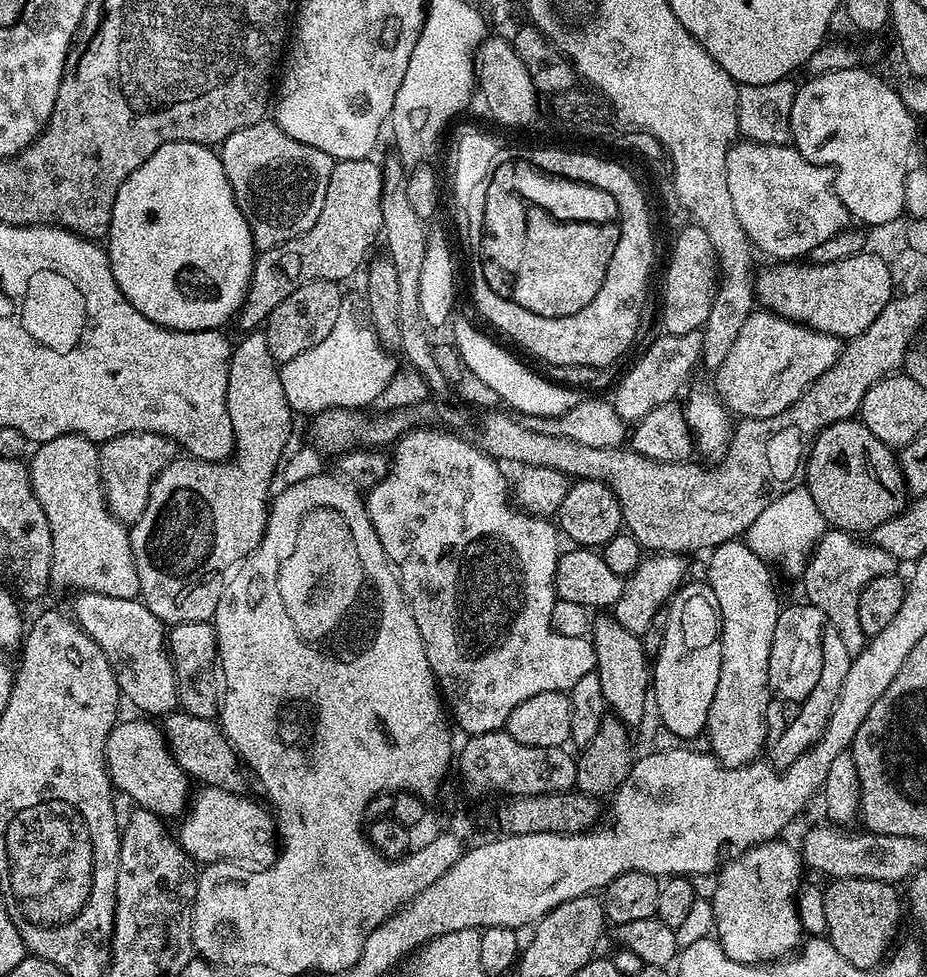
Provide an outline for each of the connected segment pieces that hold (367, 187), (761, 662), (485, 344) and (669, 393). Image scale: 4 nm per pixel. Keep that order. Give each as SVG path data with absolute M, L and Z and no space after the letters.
M375 159L366 160L338 160L333 163L330 183L326 186L326 198L322 201L322 214L318 214L318 222L306 230L298 238L290 238L277 248L271 248L265 252L260 252L252 262L252 277L246 290L246 298L242 302L239 312L234 320L240 323L240 332L247 334L259 329L267 321L268 315L282 302L282 298L287 298L298 290L308 280L334 280L345 282L356 271L361 271L362 265L369 259L368 251L372 248L372 243L377 243L382 232L382 182L384 181L384 170L379 163L375 164Z
M739 539L727 540L711 549L708 558L706 582L714 590L714 598L718 598L722 618L722 670L718 670L718 690L714 690L714 702L710 702L707 747L725 768L737 768L753 763L759 757L756 755L765 751L768 742L770 646L774 642L782 601L776 597L776 588L772 585L773 569L762 558L758 558L758 554L750 551L747 543Z
M455 317L453 319L452 334L456 348L460 354L459 361L466 365L472 374L488 389L494 390L497 399L509 405L509 409L516 409L519 415L536 417L557 417L568 410L574 409L586 399L583 389L571 388L568 385L554 383L545 375L540 375L522 364L496 341L480 332L470 321Z
M700 332L660 334L660 337L637 358L636 365L625 374L624 381L615 385L616 412L625 422L635 422L650 414L650 410L676 400L679 392L685 391L684 383L687 382L688 375L695 370L696 363L701 363L703 354L704 338Z

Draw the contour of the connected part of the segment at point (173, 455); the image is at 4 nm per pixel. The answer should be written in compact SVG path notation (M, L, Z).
M131 432L113 440L103 441L100 449L100 481L104 484L104 500L114 518L126 526L134 525L142 518L146 502L150 498L156 476L172 460L177 459L178 445L162 434L153 432Z

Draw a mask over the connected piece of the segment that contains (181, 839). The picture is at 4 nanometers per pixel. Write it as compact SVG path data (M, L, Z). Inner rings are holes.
M207 786L199 790L179 821L178 842L186 854L201 865L237 860L240 864L253 864L256 870L270 867L278 855L278 833L269 809L263 803L255 804L248 794Z

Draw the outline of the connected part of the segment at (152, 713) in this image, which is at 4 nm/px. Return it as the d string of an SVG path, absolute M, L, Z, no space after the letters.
M76 592L71 615L106 654L123 699L148 718L163 718L177 707L176 675L168 651L166 625L144 605L143 599L110 598L110 594Z

